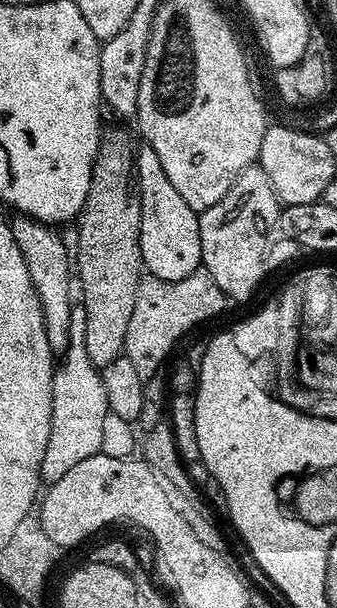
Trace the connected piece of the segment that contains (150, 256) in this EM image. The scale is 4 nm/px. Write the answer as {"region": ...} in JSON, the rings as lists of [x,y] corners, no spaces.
{"region":[[[147,145],[137,147],[137,188],[141,190],[141,262],[144,270],[148,272],[154,279],[162,279],[163,281],[179,281],[183,277],[187,277],[191,273],[195,273],[201,266],[201,238],[199,237],[199,225],[201,224],[198,212],[191,209],[191,205],[187,205],[187,201],[183,201],[183,197],[179,197],[175,185],[171,185],[171,180],[167,178],[167,173],[163,173],[163,165],[159,162],[159,157],[155,153],[155,149],[151,149]]]}

